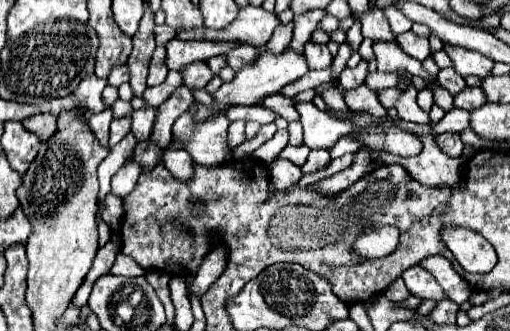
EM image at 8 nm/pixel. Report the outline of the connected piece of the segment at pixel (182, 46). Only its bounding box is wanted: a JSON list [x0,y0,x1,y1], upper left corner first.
[165,40,235,70]

